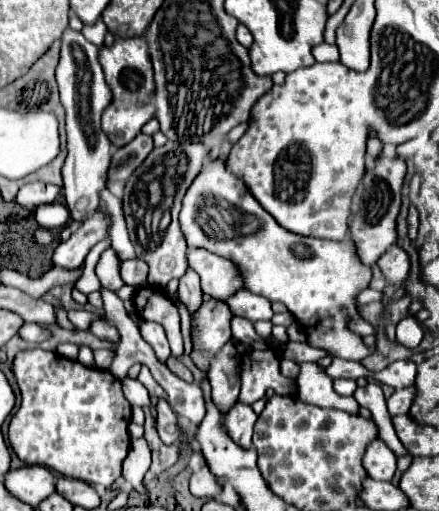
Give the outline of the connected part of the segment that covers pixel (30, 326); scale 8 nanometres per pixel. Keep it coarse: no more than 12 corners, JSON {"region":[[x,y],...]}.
{"region":[[24,323],[18,335],[40,343],[52,337],[48,327]]}

